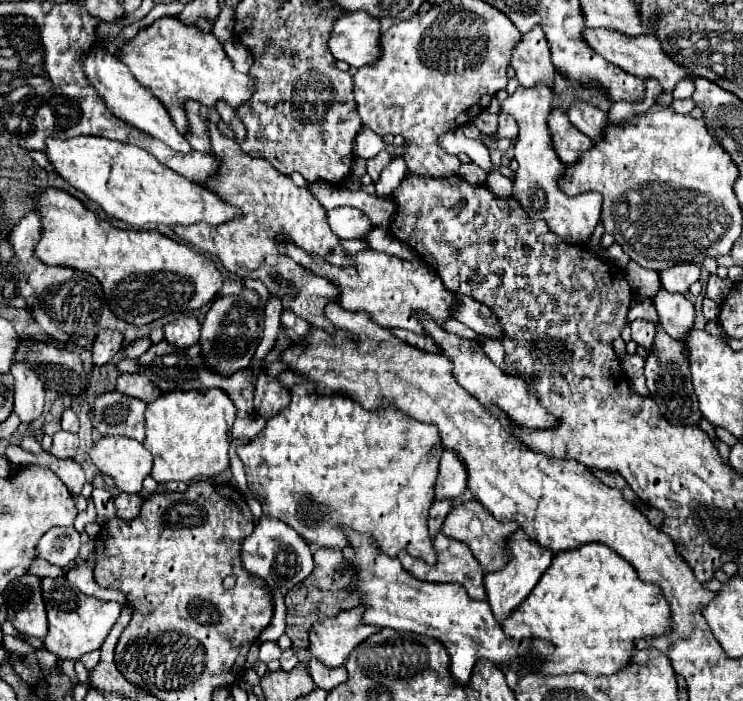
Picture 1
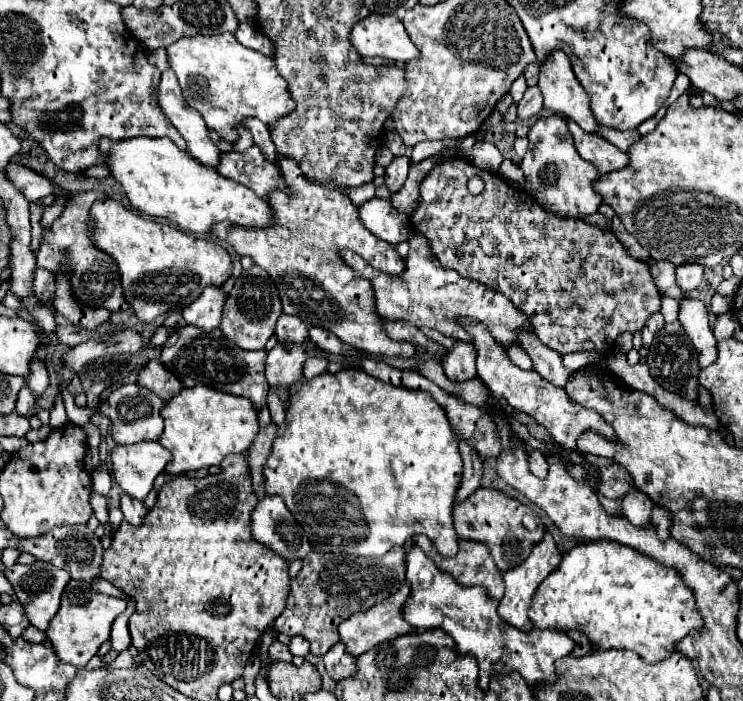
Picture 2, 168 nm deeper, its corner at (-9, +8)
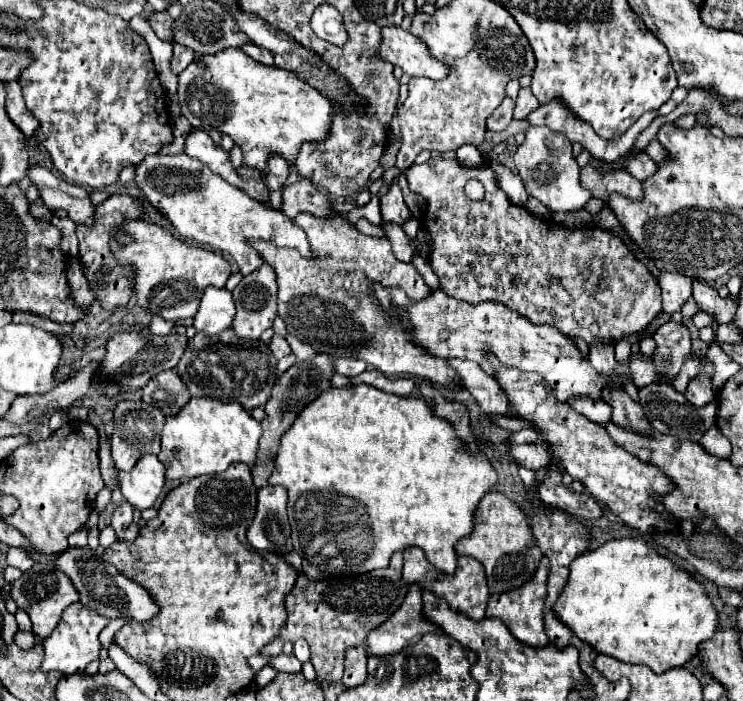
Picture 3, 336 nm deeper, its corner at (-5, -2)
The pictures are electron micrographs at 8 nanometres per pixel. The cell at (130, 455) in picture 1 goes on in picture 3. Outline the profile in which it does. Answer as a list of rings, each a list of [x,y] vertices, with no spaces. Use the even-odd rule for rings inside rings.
[[[143,455],[131,471],[119,471],[119,489],[137,511],[145,511],[157,501],[163,481],[165,467],[155,455]]]

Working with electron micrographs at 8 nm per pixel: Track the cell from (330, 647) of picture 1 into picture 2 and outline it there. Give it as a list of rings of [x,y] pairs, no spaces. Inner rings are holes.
[[[405,583],[405,585],[403,585],[395,595],[391,595],[389,599],[373,605],[371,609],[363,611],[363,613],[355,613],[355,615],[351,615],[347,621],[343,621],[343,623],[339,625],[339,635],[341,635],[341,641],[343,641],[345,647],[347,647],[347,653],[359,657],[361,653],[373,649],[375,645],[383,643],[383,641],[391,641],[391,639],[397,639],[397,637],[401,637],[401,635],[415,633],[417,629],[403,619],[403,607],[405,607],[407,597],[409,597],[409,585]]]

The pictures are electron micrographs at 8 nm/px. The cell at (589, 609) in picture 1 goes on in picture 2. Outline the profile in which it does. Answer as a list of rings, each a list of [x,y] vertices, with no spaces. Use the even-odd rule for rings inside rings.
[[[609,539],[587,541],[567,551],[559,569],[539,585],[529,617],[535,628],[577,629],[587,633],[601,651],[631,649],[647,663],[667,659],[677,641],[703,627],[695,593],[675,569]]]

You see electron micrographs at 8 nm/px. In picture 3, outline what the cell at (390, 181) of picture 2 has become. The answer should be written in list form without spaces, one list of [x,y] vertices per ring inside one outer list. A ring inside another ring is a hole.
[[[393,183],[387,191],[387,195],[381,197],[381,215],[383,215],[383,221],[399,223],[399,225],[403,223],[403,219],[411,217],[411,211],[403,201],[403,195],[401,195],[401,189],[397,187],[397,183]]]

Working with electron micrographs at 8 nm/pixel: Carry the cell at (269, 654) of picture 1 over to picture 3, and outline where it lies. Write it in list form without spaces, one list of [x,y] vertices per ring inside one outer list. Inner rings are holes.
[[[277,655],[277,657],[271,657],[269,665],[275,671],[285,671],[285,673],[299,673],[301,671],[301,663],[293,655]]]

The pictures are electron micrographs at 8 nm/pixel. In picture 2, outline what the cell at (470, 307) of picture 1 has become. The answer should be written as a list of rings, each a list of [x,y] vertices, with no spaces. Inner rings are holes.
[[[521,333],[519,335],[519,343],[529,353],[531,361],[533,361],[533,369],[541,377],[545,377],[549,383],[553,383],[557,387],[565,387],[567,385],[567,381],[571,379],[571,371],[563,367],[561,355],[557,351],[549,349],[547,345],[543,345],[531,333]]]

